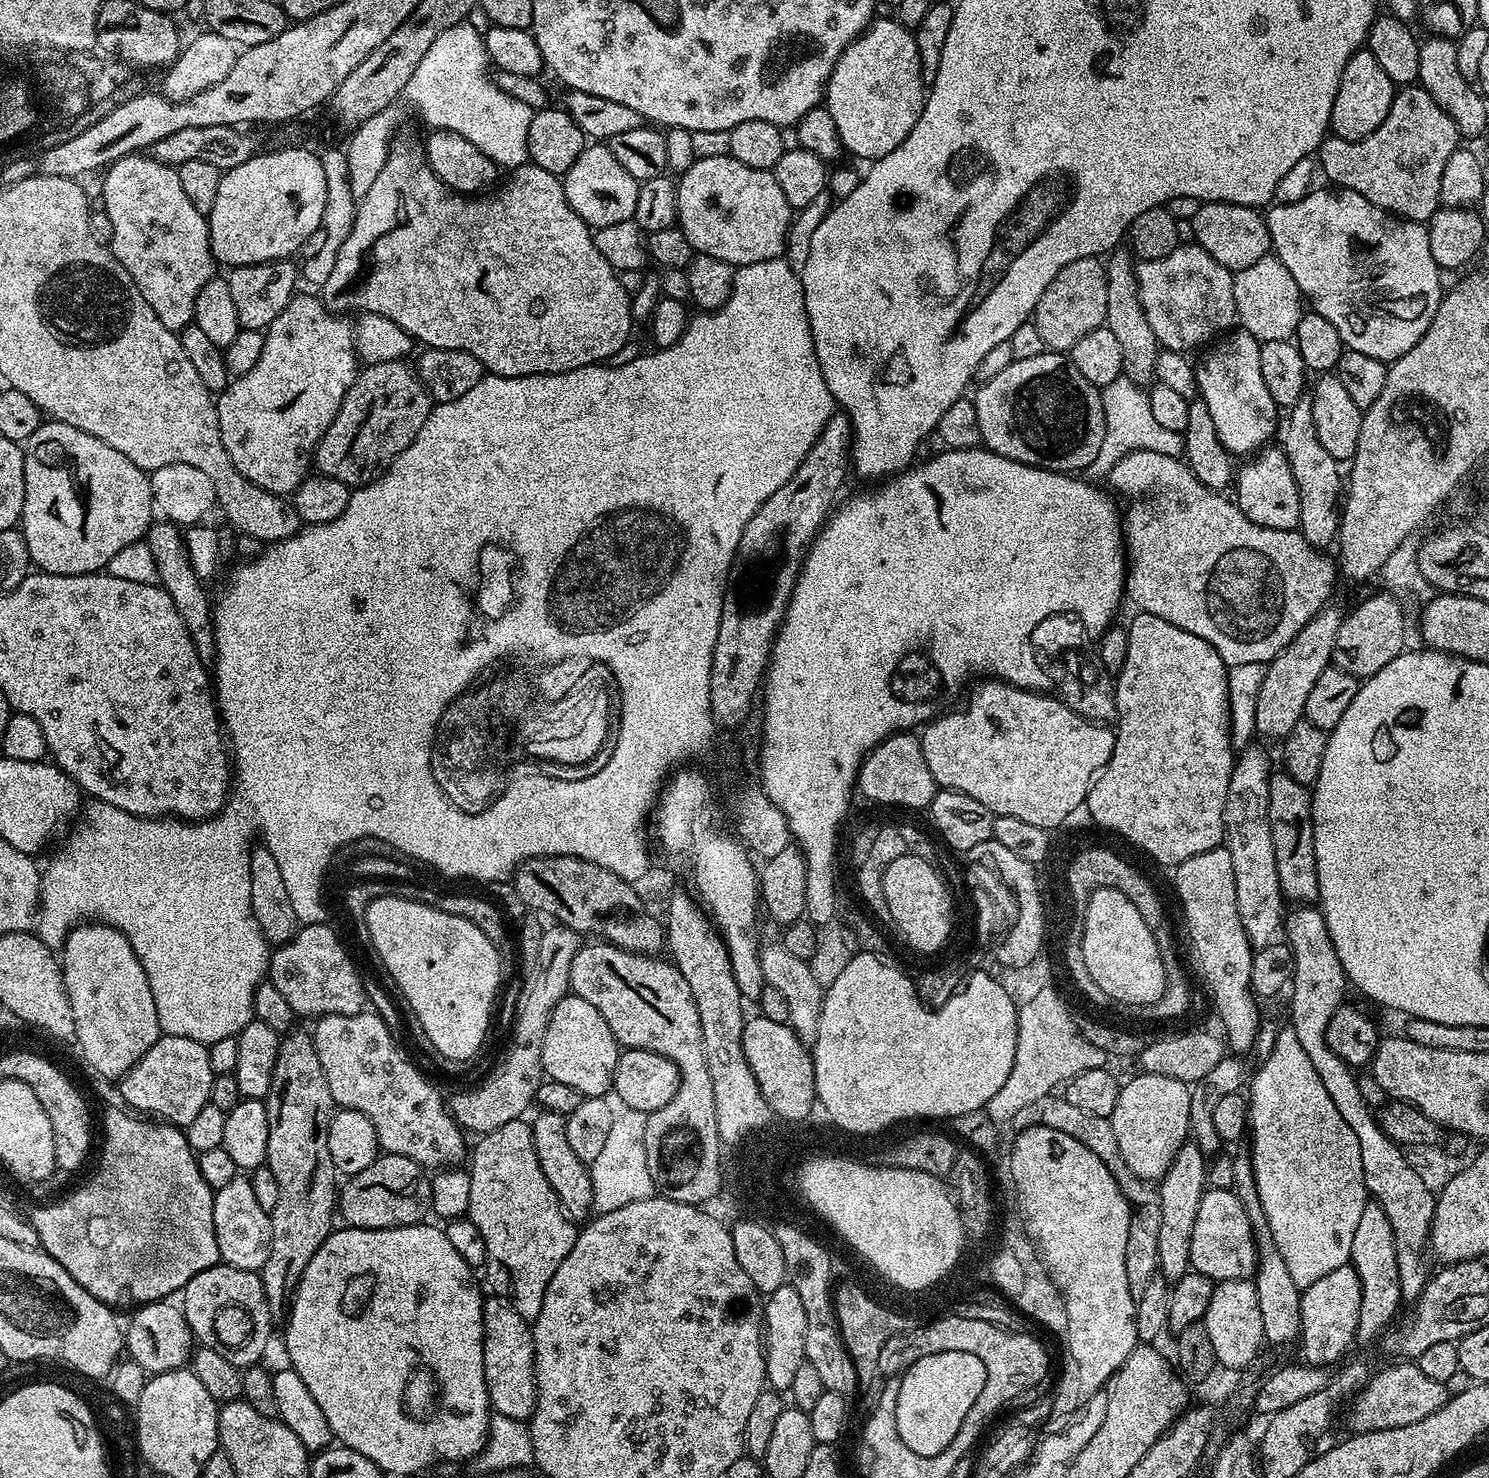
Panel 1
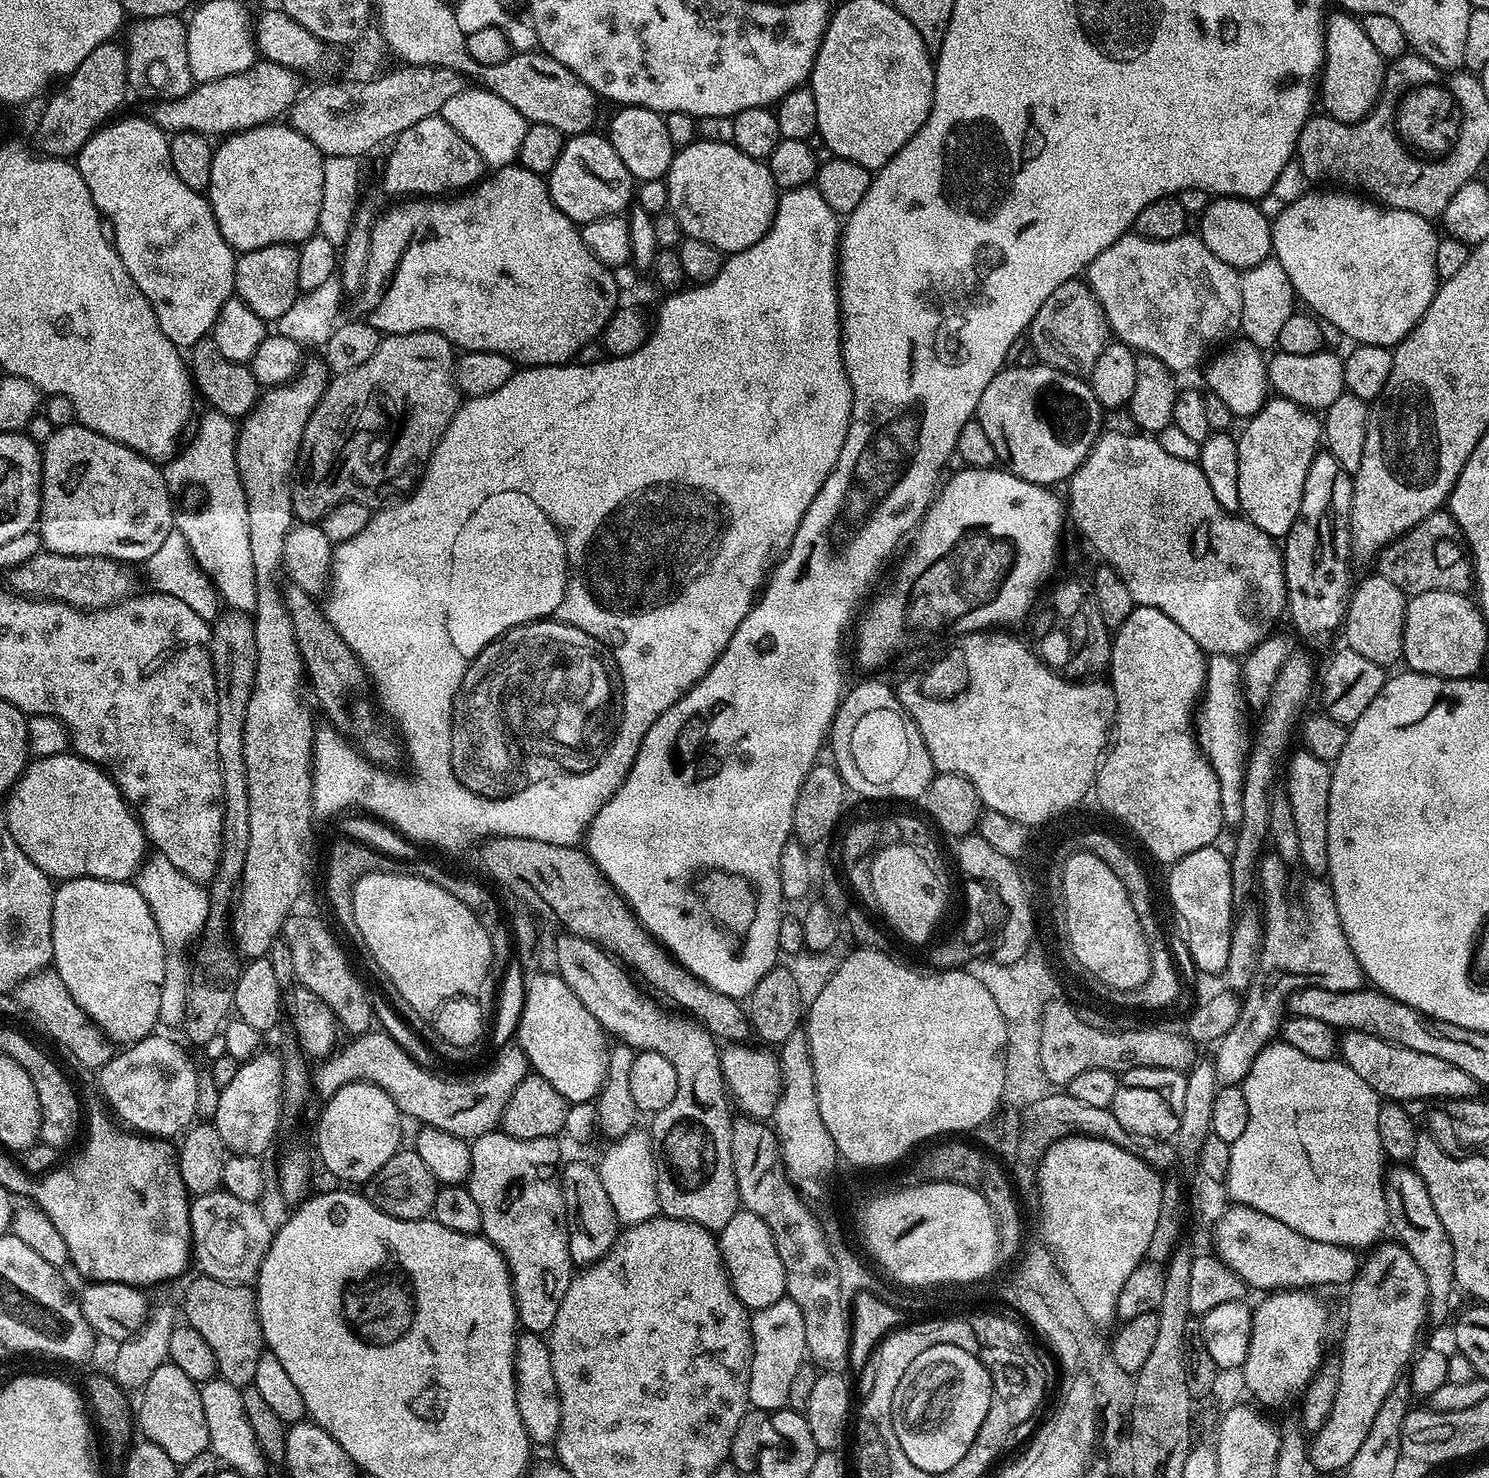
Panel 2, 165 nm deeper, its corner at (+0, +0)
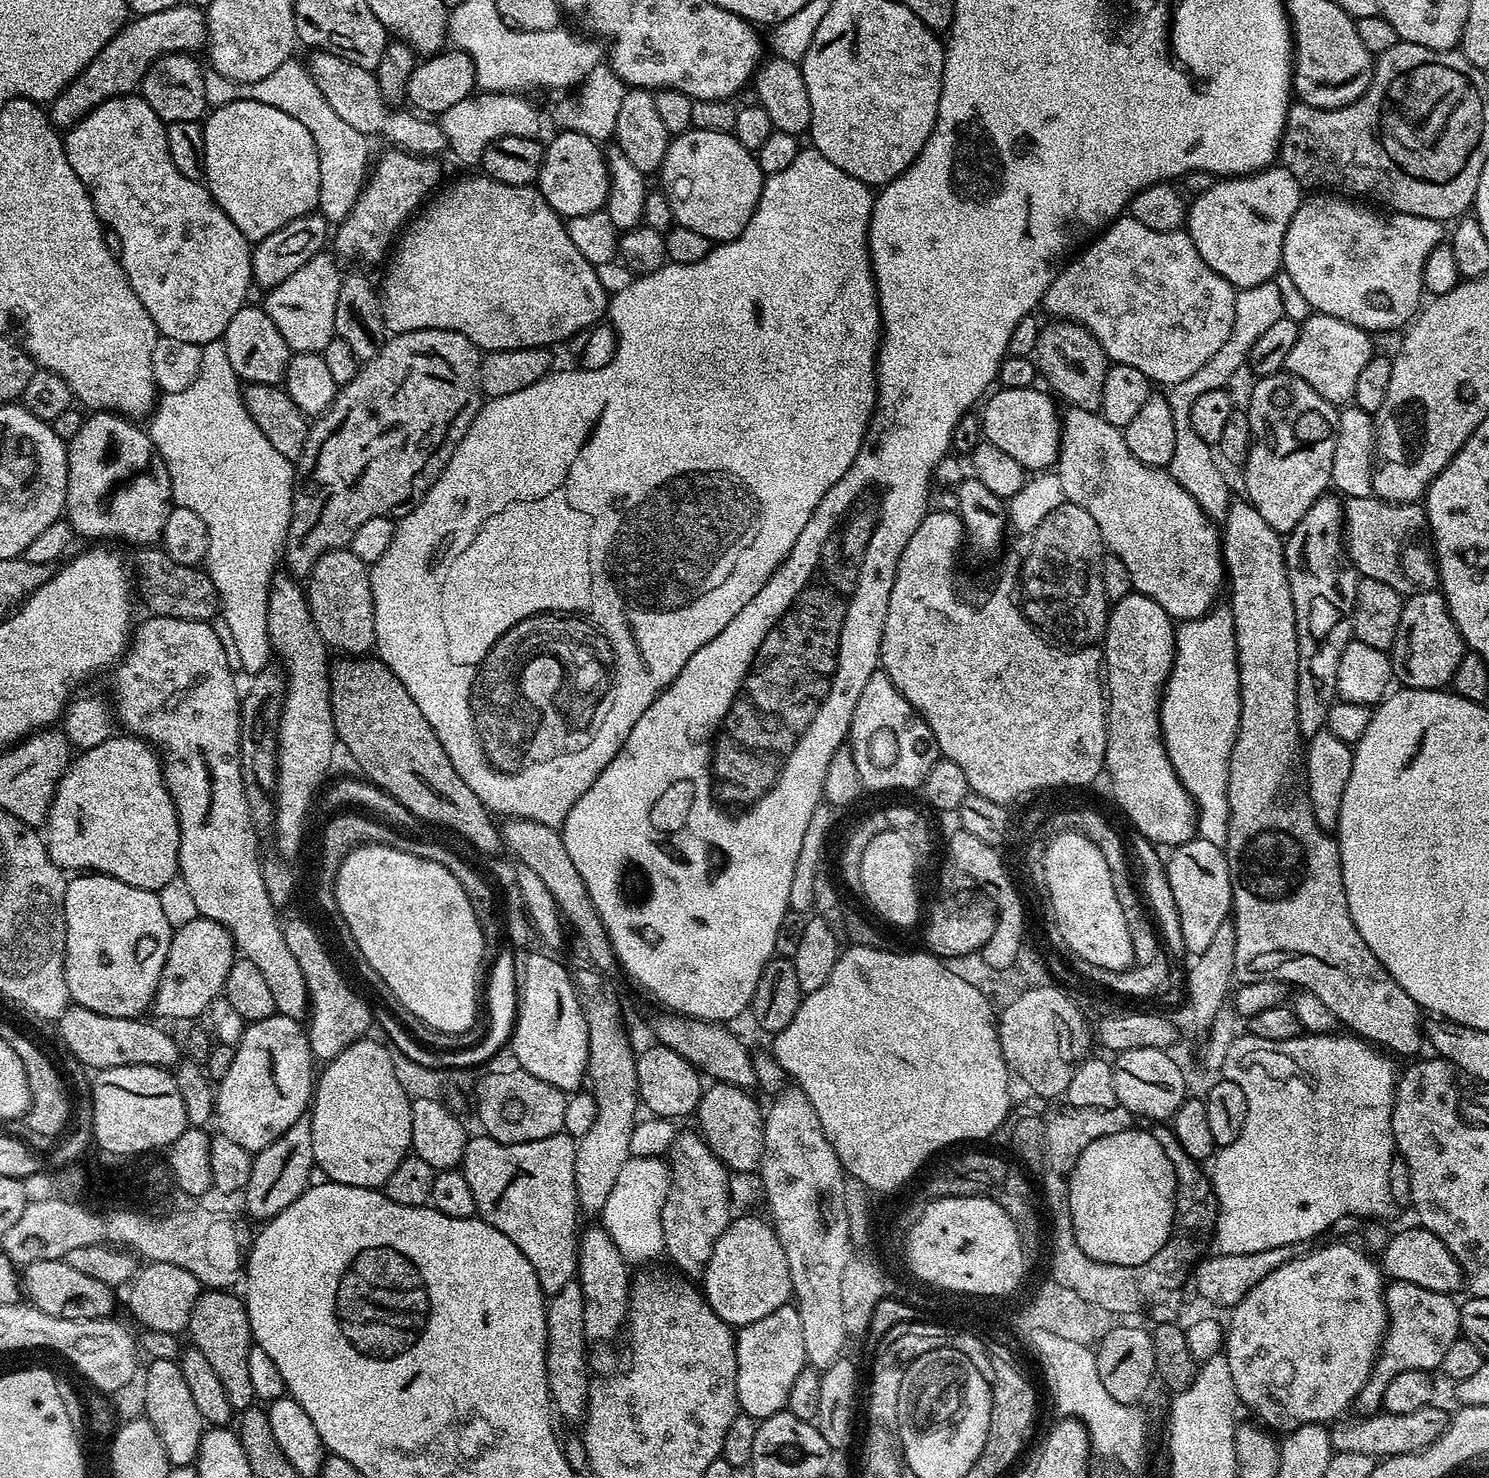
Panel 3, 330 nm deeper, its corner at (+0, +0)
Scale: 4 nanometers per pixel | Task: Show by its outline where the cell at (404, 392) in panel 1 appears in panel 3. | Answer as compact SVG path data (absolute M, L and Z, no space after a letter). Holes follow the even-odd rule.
M427 328L426 330L398 332L389 335L382 344L380 352L357 371L356 377L349 384L343 385L337 391L332 405L311 421L308 437L304 440L304 449L295 465L296 486L292 494L292 521L288 527L288 536L284 539L282 553L283 563L285 565L288 563L287 571L291 575L297 578L307 578L314 570L318 558L322 558L322 554L333 552L336 548L348 548L354 534L358 534L358 526L370 522L370 518L379 516L399 518L412 511L420 503L420 499L428 493L430 486L450 462L450 458L454 454L458 442L462 442L466 430L474 427L476 416L482 410L482 393L478 383L481 355L480 349L474 346L474 342L470 342L470 338L466 338L454 330Z

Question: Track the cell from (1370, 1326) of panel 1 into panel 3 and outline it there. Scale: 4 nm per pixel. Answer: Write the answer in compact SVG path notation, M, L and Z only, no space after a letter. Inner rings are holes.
M1393 1280L1384 1289L1384 1305L1388 1311L1388 1328L1380 1343L1380 1355L1372 1367L1366 1386L1356 1396L1355 1411L1360 1414L1376 1414L1384 1403L1384 1391L1391 1380L1402 1370L1432 1372L1439 1369L1450 1342L1460 1335L1460 1304L1449 1293L1426 1290L1410 1282Z

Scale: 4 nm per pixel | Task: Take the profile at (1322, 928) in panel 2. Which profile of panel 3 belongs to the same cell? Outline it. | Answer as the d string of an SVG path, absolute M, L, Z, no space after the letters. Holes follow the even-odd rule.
M1233 499L1231 503L1229 503L1228 512L1222 521L1222 551L1226 565L1226 574L1230 579L1230 588L1232 584L1232 601L1230 601L1230 607L1232 610L1232 621L1236 627L1236 665L1240 671L1240 725L1236 731L1236 741L1232 747L1230 762L1228 763L1228 805L1230 806L1230 822L1228 823L1228 842L1226 845L1228 869L1230 870L1230 878L1232 879L1232 911L1230 913L1230 919L1234 927L1240 924L1240 968L1264 968L1264 972L1268 972L1268 976L1274 977L1275 980L1282 980L1285 982L1292 982L1296 976L1308 976L1308 978L1302 983L1303 987L1307 989L1307 991L1313 992L1313 994L1318 998L1322 998L1322 1002L1326 1002L1328 1009L1336 1015L1337 1021L1339 1021L1343 1027L1344 1024L1348 1027L1345 1029L1347 1029L1349 1033L1355 1034L1359 1036L1361 1040L1369 1041L1373 1045L1383 1046L1389 1053L1397 1052L1400 1056L1412 1056L1408 1058L1416 1058L1421 1055L1420 1044L1422 1048L1422 1009L1420 1005L1414 1002L1414 998L1410 998L1410 994L1406 994L1406 990L1402 990L1402 986L1398 986L1398 982L1394 982L1394 978L1382 966L1382 962L1378 962L1378 958L1374 954L1374 950L1370 950L1370 946L1366 946L1366 942L1363 940L1362 934L1358 934L1358 926L1354 926L1354 918L1350 918L1350 910L1348 909L1348 903L1346 902L1346 886L1342 882L1342 866L1340 865L1340 846L1336 843L1335 835L1333 835L1331 831L1325 830L1322 826L1318 826L1318 822L1312 813L1312 808L1308 803L1306 803L1303 799L1288 800L1287 794L1284 793L1284 783L1291 778L1292 767L1294 767L1295 764L1297 767L1298 753L1302 748L1302 737L1298 730L1298 634L1296 633L1296 611L1294 610L1294 602L1292 601L1292 595L1290 594L1288 567L1284 561L1284 540L1282 539L1281 533L1276 532L1270 526L1270 522L1266 522L1266 518L1262 518L1262 514L1258 514L1258 510L1254 510L1254 506L1248 503L1247 499L1239 499L1240 500Z

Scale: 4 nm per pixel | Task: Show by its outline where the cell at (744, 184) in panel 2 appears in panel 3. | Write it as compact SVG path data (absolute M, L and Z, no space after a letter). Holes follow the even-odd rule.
M692 128L669 139L666 158L660 167L658 179L659 187L670 202L672 218L676 224L686 226L686 230L694 230L697 234L706 234L706 238L713 242L723 242L738 238L742 230L746 230L746 222L750 222L760 201L766 177L755 155L748 152L746 146L742 146L742 142L738 142L731 132Z

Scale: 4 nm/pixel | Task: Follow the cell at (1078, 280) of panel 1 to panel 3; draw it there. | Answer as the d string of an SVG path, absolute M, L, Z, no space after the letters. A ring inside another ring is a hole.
M1070 320L1045 323L1040 330L1038 346L1034 353L1036 366L1041 377L1048 379L1047 387L1065 405L1081 408L1087 412L1099 412L1102 402L1102 385L1110 367L1102 346L1081 324Z

